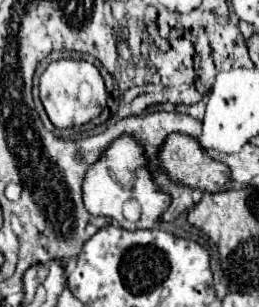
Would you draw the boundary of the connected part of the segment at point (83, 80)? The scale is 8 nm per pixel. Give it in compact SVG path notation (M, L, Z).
M56 60L40 78L40 100L56 128L72 128L96 118L106 106L106 88L98 68L86 60Z

